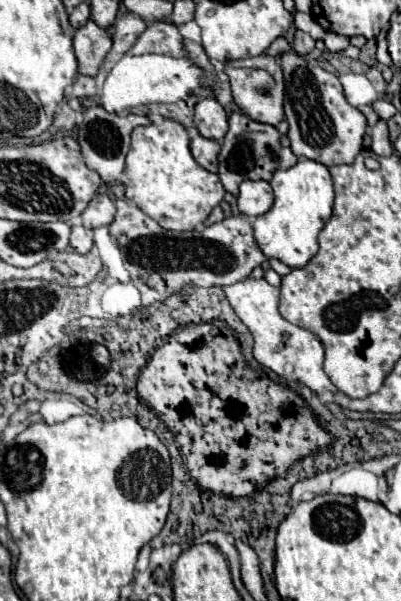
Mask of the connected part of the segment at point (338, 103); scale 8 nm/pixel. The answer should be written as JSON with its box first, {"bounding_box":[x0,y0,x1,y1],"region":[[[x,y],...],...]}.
{"bounding_box":[281,50,367,168],"region":[[[295,50],[281,54],[281,68],[283,68],[283,78],[285,78],[285,118],[289,122],[287,136],[291,140],[293,154],[321,162],[327,168],[337,166],[337,164],[351,164],[363,148],[363,134],[367,128],[367,120],[357,108],[353,108],[347,102],[339,78],[335,74],[323,70],[321,66],[313,68],[313,62],[299,56]]]}

